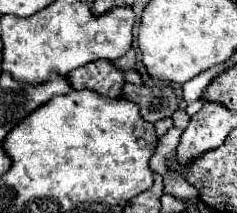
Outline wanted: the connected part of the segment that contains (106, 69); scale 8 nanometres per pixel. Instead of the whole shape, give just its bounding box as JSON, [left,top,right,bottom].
[69,60,125,98]

